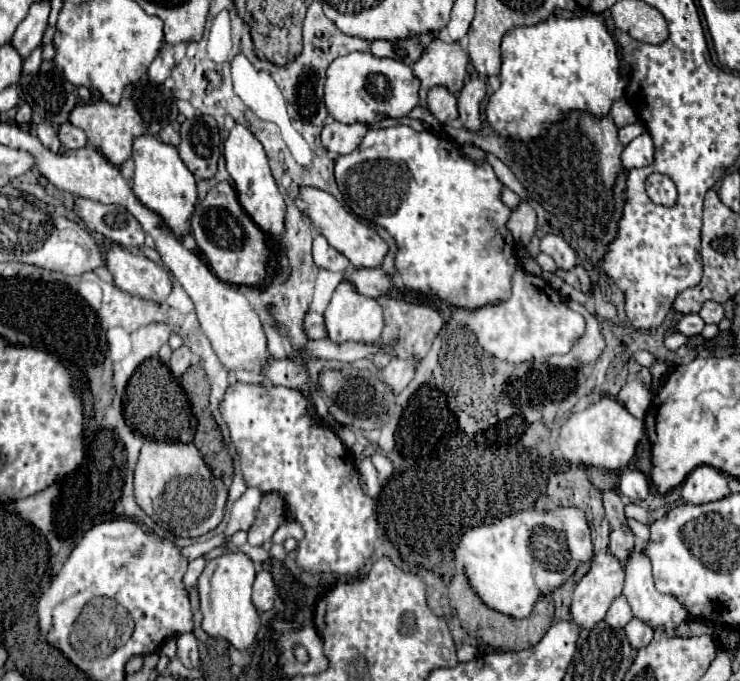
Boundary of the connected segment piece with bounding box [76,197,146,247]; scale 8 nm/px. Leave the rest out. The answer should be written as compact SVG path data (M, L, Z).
M80 197L76 199L76 213L90 229L102 233L106 239L122 247L142 247L146 241L142 225L122 205L104 205Z

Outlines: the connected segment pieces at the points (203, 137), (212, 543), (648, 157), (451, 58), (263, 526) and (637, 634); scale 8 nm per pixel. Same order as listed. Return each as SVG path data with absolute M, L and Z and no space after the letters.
M210 115L186 119L182 123L180 135L182 141L178 145L178 151L194 177L198 181L214 177L220 157L220 135L216 121Z
M216 535L216 537L208 539L208 541L204 541L204 543L194 543L194 545L190 545L190 547L184 547L184 549L182 549L182 555L192 561L192 559L196 559L196 557L208 553L210 549L220 547L220 545L224 545L224 537L222 537L222 535Z
M648 131L630 141L622 151L622 163L626 169L646 167L652 163L652 157L654 157L654 145L652 137L648 137Z
M434 39L422 53L420 61L412 67L420 79L420 107L426 109L426 95L432 87L446 87L456 95L466 77L466 55L460 43L444 43Z
M266 493L262 497L256 521L248 529L248 543L250 545L262 545L264 541L270 541L274 531L286 521L286 509L284 509L284 495L282 493Z
M636 617L624 627L624 631L634 649L640 649L652 641L652 629L648 629L648 625L644 625L644 621L636 621Z

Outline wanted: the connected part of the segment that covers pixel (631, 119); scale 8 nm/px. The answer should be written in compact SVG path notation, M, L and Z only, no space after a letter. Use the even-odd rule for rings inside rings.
M626 99L616 101L616 103L612 105L610 115L612 115L612 119L614 119L614 123L616 123L618 127L624 127L624 125L628 125L628 123L638 123L636 113L634 113L634 109L626 103Z

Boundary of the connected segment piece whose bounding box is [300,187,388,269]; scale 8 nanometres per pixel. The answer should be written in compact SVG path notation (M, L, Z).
M304 187L300 191L300 199L308 205L308 219L312 225L318 225L322 235L328 239L328 243L338 249L340 253L344 253L350 263L358 269L374 269L380 267L386 253L388 253L388 245L386 241L376 233L374 227L370 227L368 223L360 221L356 215L348 213L330 193L314 189L314 187Z

